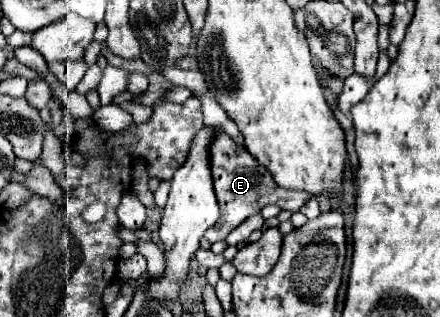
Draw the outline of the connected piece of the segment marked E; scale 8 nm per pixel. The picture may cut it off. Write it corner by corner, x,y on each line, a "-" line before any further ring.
218,130
212,142
212,176
214,176
214,188
220,204
220,222
208,230
204,236
208,238
210,244
224,240
238,224
242,224
248,216
260,212
268,204
278,204
282,210
298,212
300,206
310,198
304,192
296,190
284,190
278,184
272,184
272,176
266,172
266,168
260,168
256,160
248,154
244,146
238,146
226,132

